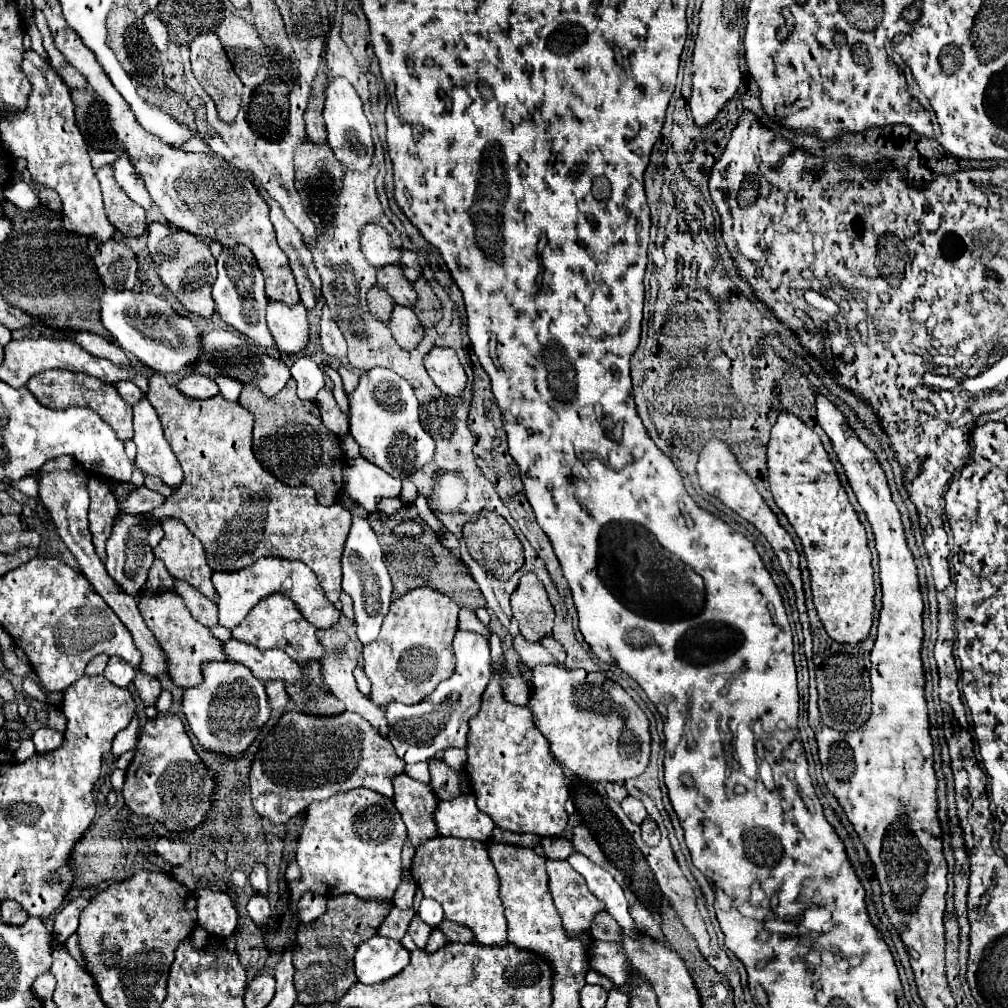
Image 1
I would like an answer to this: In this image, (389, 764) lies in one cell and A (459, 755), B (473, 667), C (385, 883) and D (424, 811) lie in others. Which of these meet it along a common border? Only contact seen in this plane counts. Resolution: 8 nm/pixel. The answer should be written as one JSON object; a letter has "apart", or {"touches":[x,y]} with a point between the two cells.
{"A":"apart","B":{"touches":[395,750]},"C":{"touches":[347,790]},"D":{"touches":[392,784]}}

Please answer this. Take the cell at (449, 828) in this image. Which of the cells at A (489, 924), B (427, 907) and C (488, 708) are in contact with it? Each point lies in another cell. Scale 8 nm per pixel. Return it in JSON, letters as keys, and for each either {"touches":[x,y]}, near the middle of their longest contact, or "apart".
{"A":{"touches":[461,838]},"B":"apart","C":{"touches":[483,811]}}

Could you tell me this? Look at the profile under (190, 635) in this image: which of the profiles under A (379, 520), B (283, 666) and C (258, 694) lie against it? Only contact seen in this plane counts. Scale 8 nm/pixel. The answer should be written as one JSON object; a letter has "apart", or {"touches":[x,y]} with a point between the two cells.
{"A":"apart","B":{"touches":[222,652]},"C":{"touches":[200,671]}}

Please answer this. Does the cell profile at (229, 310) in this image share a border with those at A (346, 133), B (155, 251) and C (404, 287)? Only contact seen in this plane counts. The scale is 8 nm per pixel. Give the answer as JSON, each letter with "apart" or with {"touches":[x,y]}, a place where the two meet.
{"A":"apart","B":{"touches":[212,285]},"C":"apart"}

